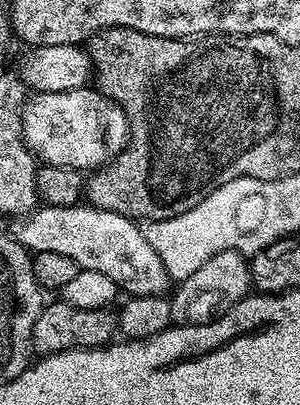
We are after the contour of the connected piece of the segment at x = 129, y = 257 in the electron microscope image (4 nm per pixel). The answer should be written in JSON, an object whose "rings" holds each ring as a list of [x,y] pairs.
{"rings":[[[42,205],[31,211],[19,223],[22,224],[18,227],[16,238],[23,247],[34,253],[64,253],[64,257],[72,257],[72,261],[76,261],[79,269],[104,273],[104,277],[112,277],[119,292],[127,296],[165,296],[171,290],[170,274],[164,269],[160,257],[156,257],[152,245],[148,245],[142,227],[135,220],[120,213],[89,205]]]}

